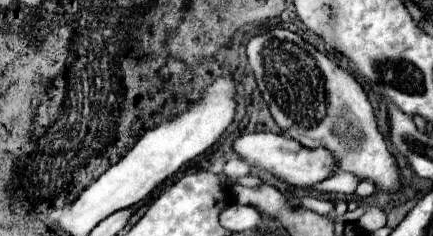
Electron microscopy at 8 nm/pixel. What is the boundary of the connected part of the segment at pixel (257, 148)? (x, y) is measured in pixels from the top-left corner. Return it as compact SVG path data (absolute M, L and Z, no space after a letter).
M250 132L250 134L242 134L234 140L232 144L234 152L246 160L248 164L256 166L262 172L272 174L274 178L290 184L290 186L314 186L316 182L322 182L324 178L328 178L332 174L332 170L338 170L332 154L328 154L328 150L320 148L320 150L308 150L304 146L300 146L296 140L286 138L282 134L274 134L274 132Z

